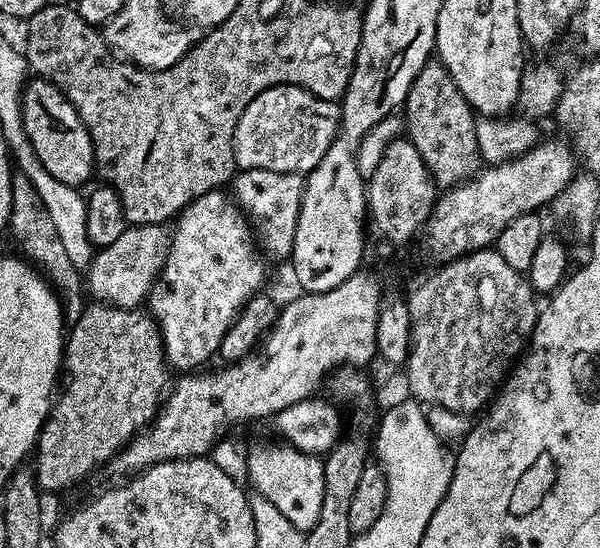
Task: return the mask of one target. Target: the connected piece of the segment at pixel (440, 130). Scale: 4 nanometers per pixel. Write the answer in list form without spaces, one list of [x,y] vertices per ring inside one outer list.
[[[429,59],[422,71],[418,71],[418,79],[414,79],[403,103],[402,116],[406,122],[407,140],[418,147],[418,155],[422,155],[422,163],[426,163],[428,174],[437,186],[461,185],[476,176],[482,165],[475,138],[478,117],[439,59]]]

